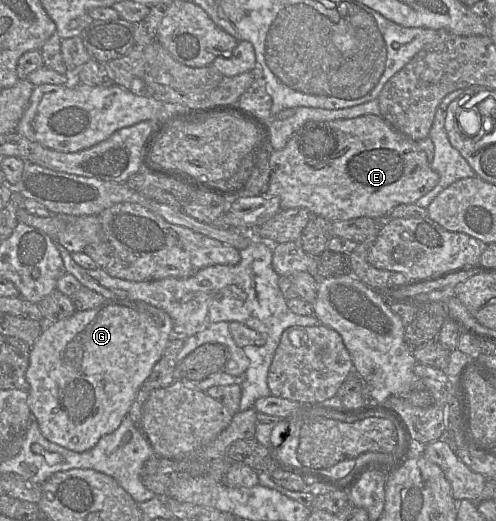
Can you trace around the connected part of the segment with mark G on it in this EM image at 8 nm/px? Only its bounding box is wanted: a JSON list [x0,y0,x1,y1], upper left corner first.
[25,301,173,453]

